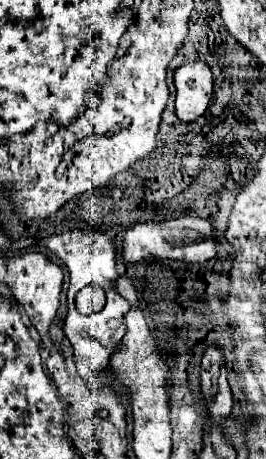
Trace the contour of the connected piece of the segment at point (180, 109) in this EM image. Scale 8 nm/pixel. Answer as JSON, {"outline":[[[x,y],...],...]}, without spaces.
{"outline":[[[204,62],[182,64],[174,72],[176,116],[182,122],[194,122],[204,114],[212,100],[212,72]]]}

